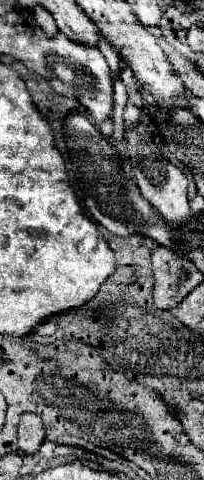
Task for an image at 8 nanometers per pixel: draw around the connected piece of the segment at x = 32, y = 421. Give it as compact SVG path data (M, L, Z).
M32 412L22 414L20 416L20 424L18 424L20 450L24 450L26 454L34 454L34 452L38 452L42 442L44 442L42 420L36 414L32 414Z

